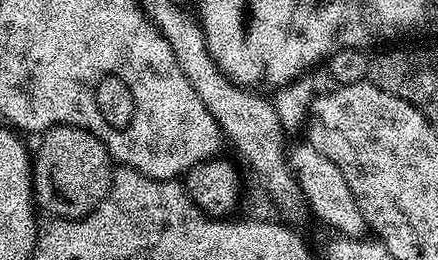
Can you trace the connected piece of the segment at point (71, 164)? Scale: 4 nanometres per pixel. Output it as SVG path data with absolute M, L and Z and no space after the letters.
M59 125L40 136L41 144L35 147L33 163L33 193L38 208L55 219L82 219L90 215L107 197L113 184L115 164L109 151L87 129Z

